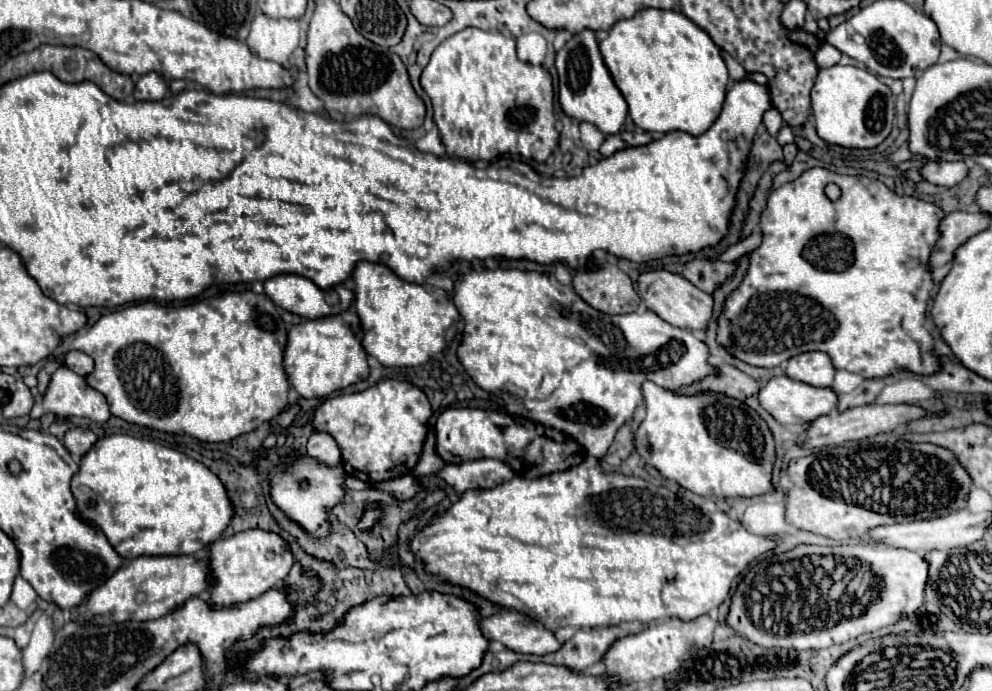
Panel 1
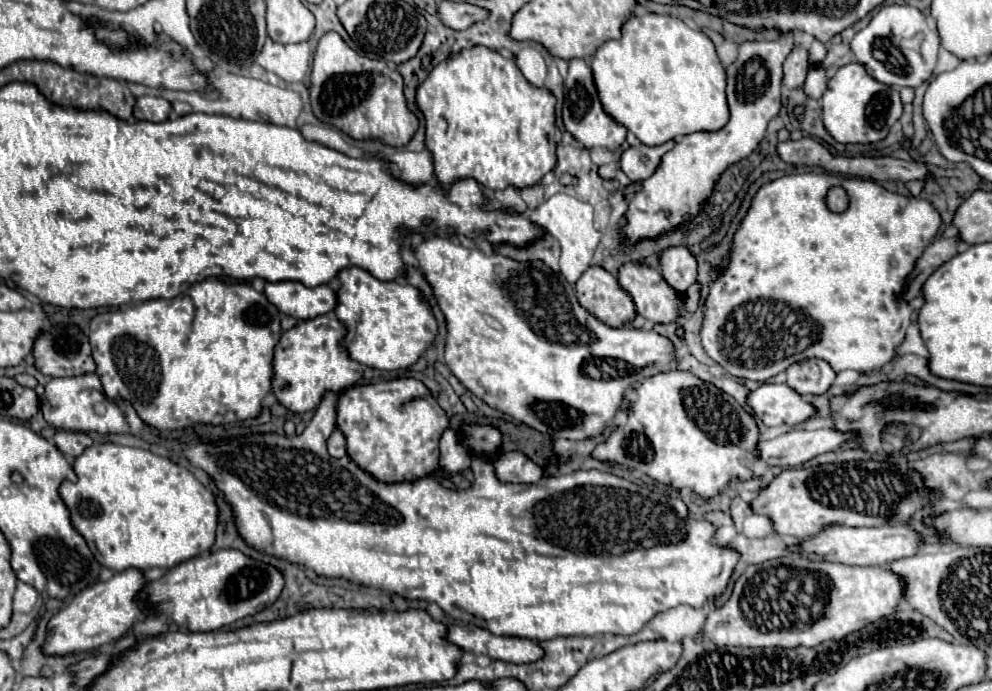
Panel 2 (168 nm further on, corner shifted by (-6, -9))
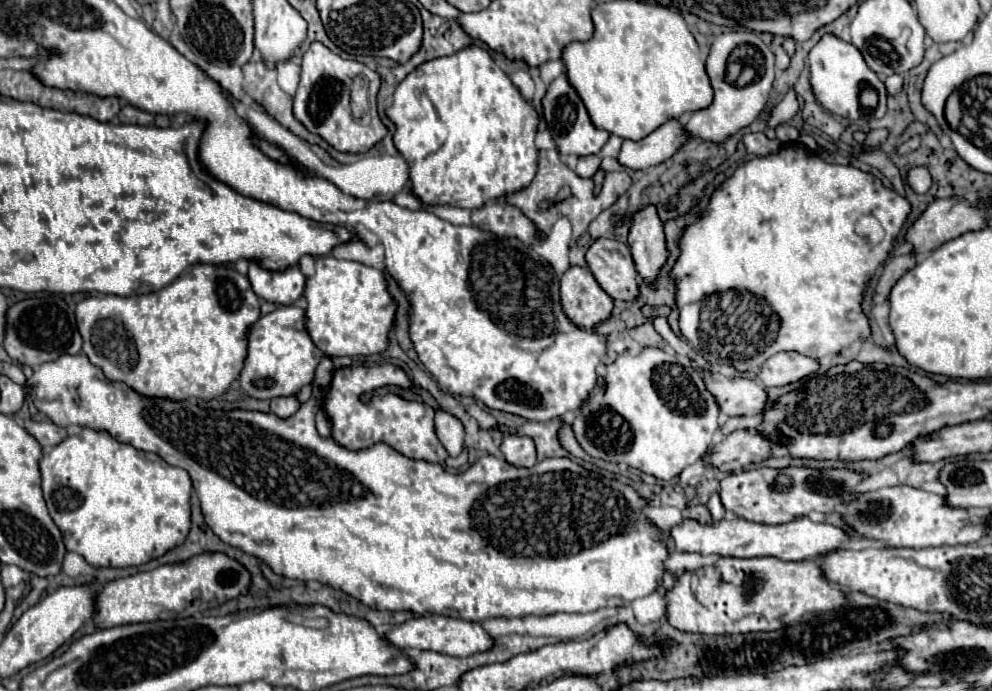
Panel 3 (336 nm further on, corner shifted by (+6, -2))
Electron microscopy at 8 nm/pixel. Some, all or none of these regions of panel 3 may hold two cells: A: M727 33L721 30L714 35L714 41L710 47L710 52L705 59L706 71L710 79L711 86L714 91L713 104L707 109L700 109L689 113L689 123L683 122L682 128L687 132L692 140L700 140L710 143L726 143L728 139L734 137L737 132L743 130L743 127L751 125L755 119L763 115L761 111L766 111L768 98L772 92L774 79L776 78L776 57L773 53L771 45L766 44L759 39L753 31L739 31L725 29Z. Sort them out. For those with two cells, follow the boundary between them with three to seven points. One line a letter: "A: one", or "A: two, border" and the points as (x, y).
A: one

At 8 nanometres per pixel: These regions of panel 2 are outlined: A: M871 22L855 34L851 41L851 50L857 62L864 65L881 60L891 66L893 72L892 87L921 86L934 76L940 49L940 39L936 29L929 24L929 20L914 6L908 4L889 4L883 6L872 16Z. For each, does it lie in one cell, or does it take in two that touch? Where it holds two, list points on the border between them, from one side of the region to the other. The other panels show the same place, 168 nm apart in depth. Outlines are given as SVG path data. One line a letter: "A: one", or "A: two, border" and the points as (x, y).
A: one

